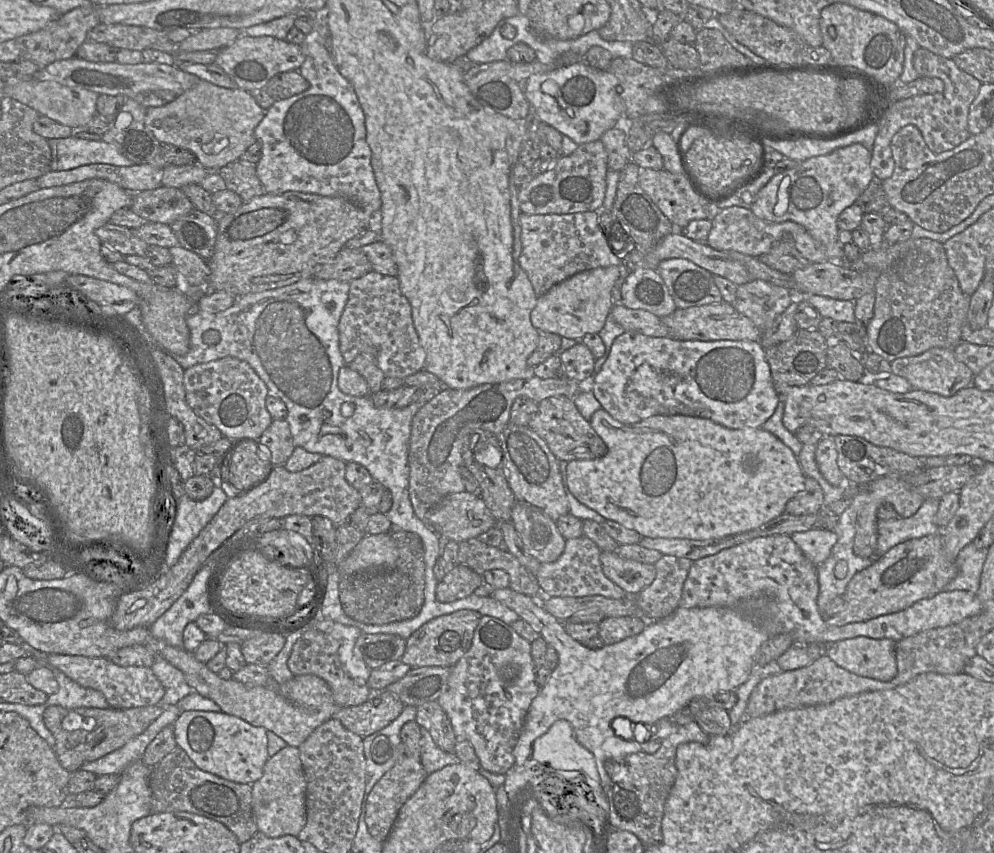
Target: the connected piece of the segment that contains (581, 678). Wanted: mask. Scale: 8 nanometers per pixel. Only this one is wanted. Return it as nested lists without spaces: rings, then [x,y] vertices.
[[[510,587],[492,590],[490,595],[529,623],[547,645],[556,650],[559,657],[557,667],[530,705],[513,749],[514,766],[521,767],[531,758],[534,741],[545,734],[553,723],[561,719],[567,720],[573,728],[576,740],[594,755],[605,796],[606,792],[609,792],[609,776],[604,767],[605,762],[622,762],[628,755],[643,751],[642,745],[634,738],[635,724],[653,725],[684,710],[696,699],[713,699],[721,692],[735,691],[749,677],[755,666],[756,653],[769,639],[760,617],[746,617],[727,607],[678,607],[668,617],[648,622],[640,634],[593,650],[570,637],[565,631],[564,623],[531,597]]]

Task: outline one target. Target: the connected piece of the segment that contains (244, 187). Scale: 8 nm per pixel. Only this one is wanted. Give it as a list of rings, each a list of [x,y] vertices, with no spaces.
[[[238,159],[218,170],[226,188],[237,193],[243,202],[264,193],[264,188],[256,174],[255,164]]]

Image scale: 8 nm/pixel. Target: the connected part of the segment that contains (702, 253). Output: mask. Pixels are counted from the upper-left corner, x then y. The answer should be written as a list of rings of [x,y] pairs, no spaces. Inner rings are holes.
[[[678,230],[666,235],[651,251],[645,254],[641,265],[656,269],[662,260],[671,258],[688,259],[736,285],[752,280],[746,267],[732,258],[728,250],[716,250],[706,242],[686,237]]]

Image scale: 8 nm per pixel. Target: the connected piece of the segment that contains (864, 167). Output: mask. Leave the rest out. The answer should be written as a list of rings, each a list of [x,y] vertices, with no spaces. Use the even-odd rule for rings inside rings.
[[[855,143],[828,154],[811,157],[797,167],[778,173],[758,192],[750,210],[760,219],[770,222],[794,221],[802,225],[820,242],[828,261],[844,261],[844,244],[837,226],[839,214],[856,202],[874,178],[870,166],[872,152]]]

